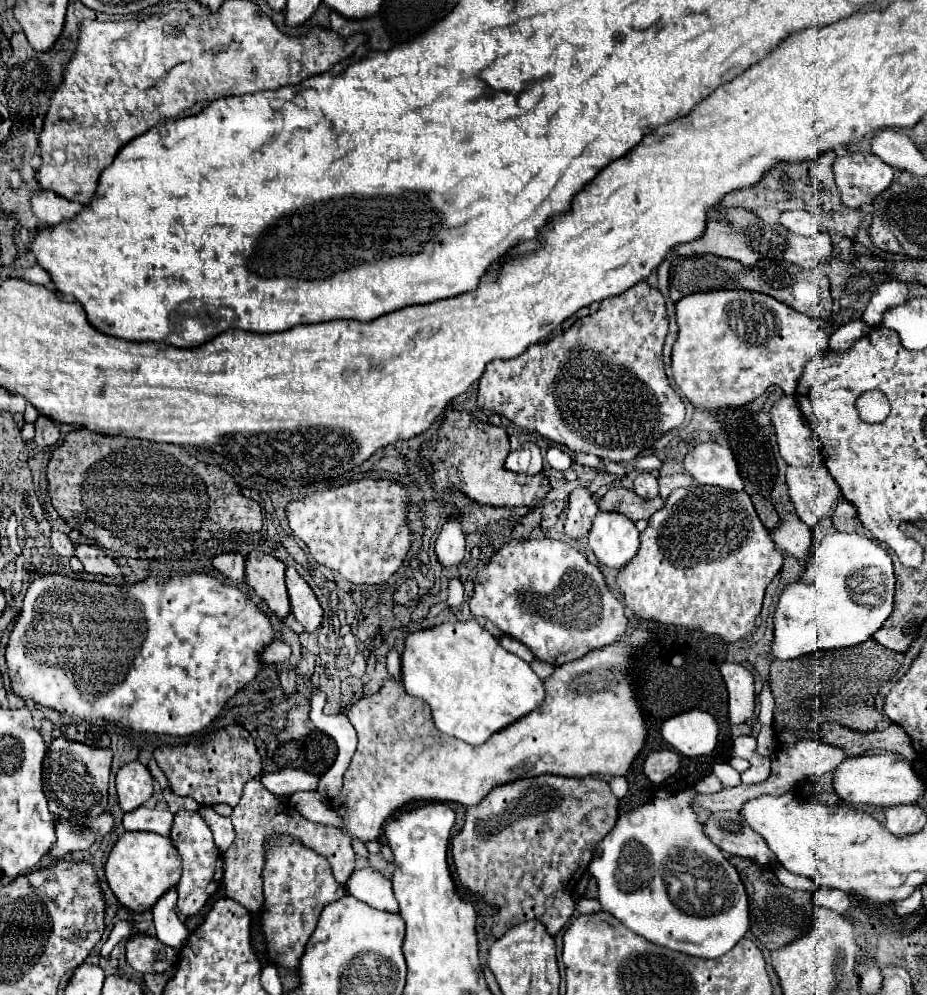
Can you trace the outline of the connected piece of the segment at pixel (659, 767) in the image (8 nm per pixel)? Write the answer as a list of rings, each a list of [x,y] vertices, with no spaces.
[[[673,750],[651,752],[643,764],[643,772],[652,782],[663,782],[679,769],[679,754]]]

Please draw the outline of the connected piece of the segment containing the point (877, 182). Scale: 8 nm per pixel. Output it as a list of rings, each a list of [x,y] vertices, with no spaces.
[[[843,152],[833,162],[833,174],[841,200],[849,208],[871,204],[895,178],[895,168],[867,152]]]

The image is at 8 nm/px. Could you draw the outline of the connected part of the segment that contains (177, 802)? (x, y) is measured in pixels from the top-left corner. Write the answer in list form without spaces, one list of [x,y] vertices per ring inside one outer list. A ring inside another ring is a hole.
[[[169,788],[163,790],[163,798],[165,798],[165,802],[167,802],[167,806],[169,806],[169,810],[171,810],[173,814],[177,814],[179,810],[199,810],[199,808],[201,808],[193,798],[177,796],[177,794],[173,794]]]

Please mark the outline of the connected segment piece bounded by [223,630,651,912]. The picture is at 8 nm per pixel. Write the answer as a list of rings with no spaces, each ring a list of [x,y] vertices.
[[[633,630],[631,634],[623,636],[619,642],[611,644],[611,646],[605,646],[605,648],[597,648],[597,650],[591,650],[589,654],[585,654],[583,658],[579,660],[573,660],[573,662],[567,662],[563,666],[557,666],[555,668],[555,674],[551,674],[551,678],[545,680],[545,700],[543,704],[529,712],[527,716],[515,720],[511,726],[507,726],[505,730],[499,730],[495,732],[485,744],[481,746],[471,746],[471,744],[465,744],[465,742],[459,742],[455,738],[447,738],[445,734],[439,734],[439,730],[435,730],[435,724],[431,720],[431,710],[427,706],[427,702],[423,700],[417,700],[417,698],[411,698],[405,690],[403,690],[403,684],[395,678],[387,678],[381,686],[381,690],[373,696],[363,696],[357,704],[353,704],[347,712],[349,716],[349,722],[353,724],[353,728],[357,730],[357,736],[359,736],[359,744],[357,744],[357,750],[351,758],[351,764],[343,776],[343,788],[339,792],[337,798],[331,798],[331,806],[333,810],[339,814],[339,818],[343,820],[343,826],[325,826],[325,824],[315,824],[315,822],[309,822],[299,810],[295,810],[293,806],[287,806],[283,804],[275,794],[271,794],[269,790],[265,790],[265,786],[259,782],[259,780],[251,780],[245,784],[243,788],[243,798],[241,802],[233,808],[233,814],[231,814],[231,822],[233,822],[233,828],[235,828],[235,842],[229,846],[229,850],[223,852],[223,860],[225,860],[225,878],[223,878],[223,888],[225,888],[225,896],[227,898],[233,898],[237,900],[239,904],[243,904],[249,912],[259,912],[261,906],[263,906],[263,882],[261,882],[261,870],[263,870],[263,842],[265,842],[265,834],[291,834],[293,838],[299,838],[305,842],[307,848],[315,850],[317,854],[325,856],[331,864],[331,870],[333,870],[333,876],[339,884],[347,884],[349,876],[353,874],[355,870],[355,852],[353,852],[353,840],[361,840],[363,844],[367,842],[377,842],[383,834],[383,828],[387,824],[387,820],[391,820],[403,806],[411,804],[411,802],[457,802],[457,804],[463,804],[463,806],[475,806],[479,804],[493,788],[497,786],[503,786],[503,784],[509,784],[509,782],[515,782],[515,780],[523,780],[523,778],[535,778],[535,776],[541,776],[541,774],[557,774],[557,776],[589,776],[589,774],[597,774],[597,776],[625,776],[625,772],[629,770],[631,762],[635,760],[635,756],[639,754],[639,750],[643,748],[645,744],[645,736],[647,736],[647,728],[645,728],[645,720],[643,720],[643,714],[637,706],[637,700],[635,700],[635,692],[633,692],[633,676],[631,676],[631,666],[633,666],[633,658],[637,654],[641,654],[641,646],[645,646],[647,642],[651,640],[651,634],[645,632],[645,630]]]

